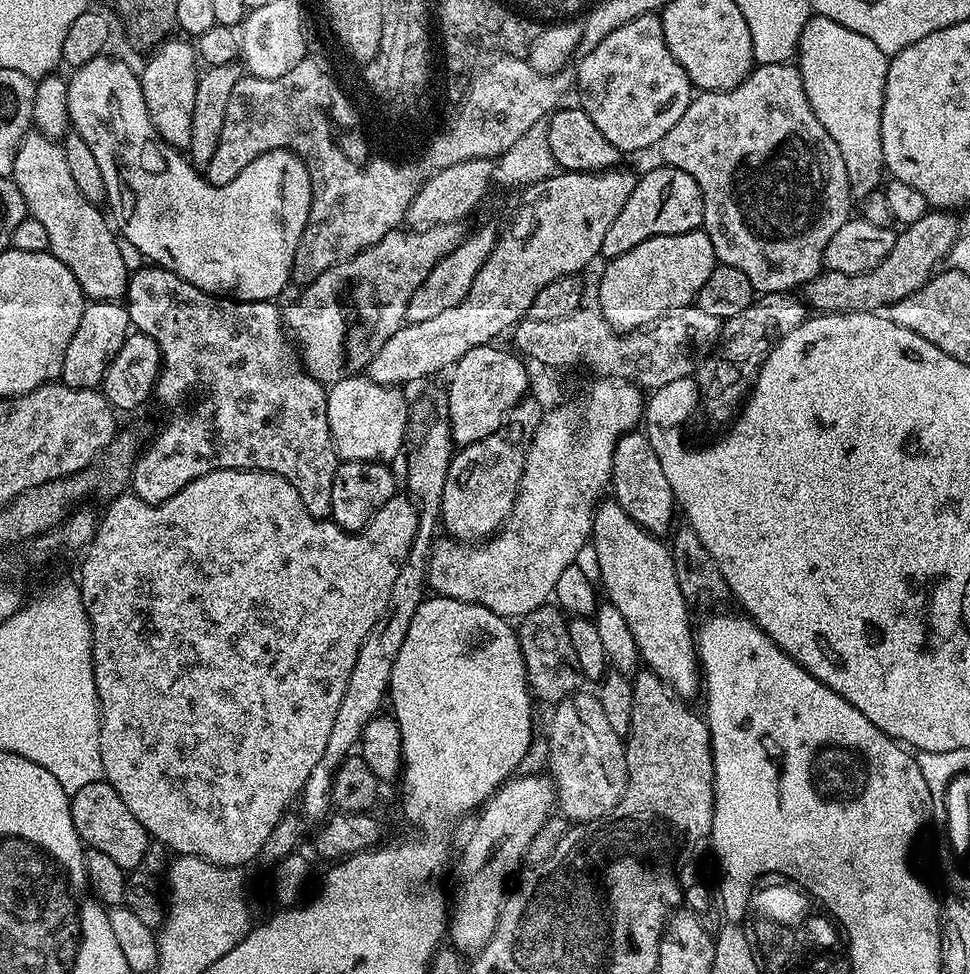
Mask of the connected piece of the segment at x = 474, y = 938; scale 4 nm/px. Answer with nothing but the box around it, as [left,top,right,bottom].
[446,775,558,958]

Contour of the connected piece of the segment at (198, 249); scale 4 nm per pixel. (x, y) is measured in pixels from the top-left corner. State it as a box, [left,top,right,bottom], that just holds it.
[68,55,312,301]

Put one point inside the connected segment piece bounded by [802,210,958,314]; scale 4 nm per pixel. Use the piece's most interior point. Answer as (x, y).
(917, 253)

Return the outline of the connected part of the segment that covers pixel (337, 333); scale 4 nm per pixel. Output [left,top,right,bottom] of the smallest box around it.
[282,222,466,386]

